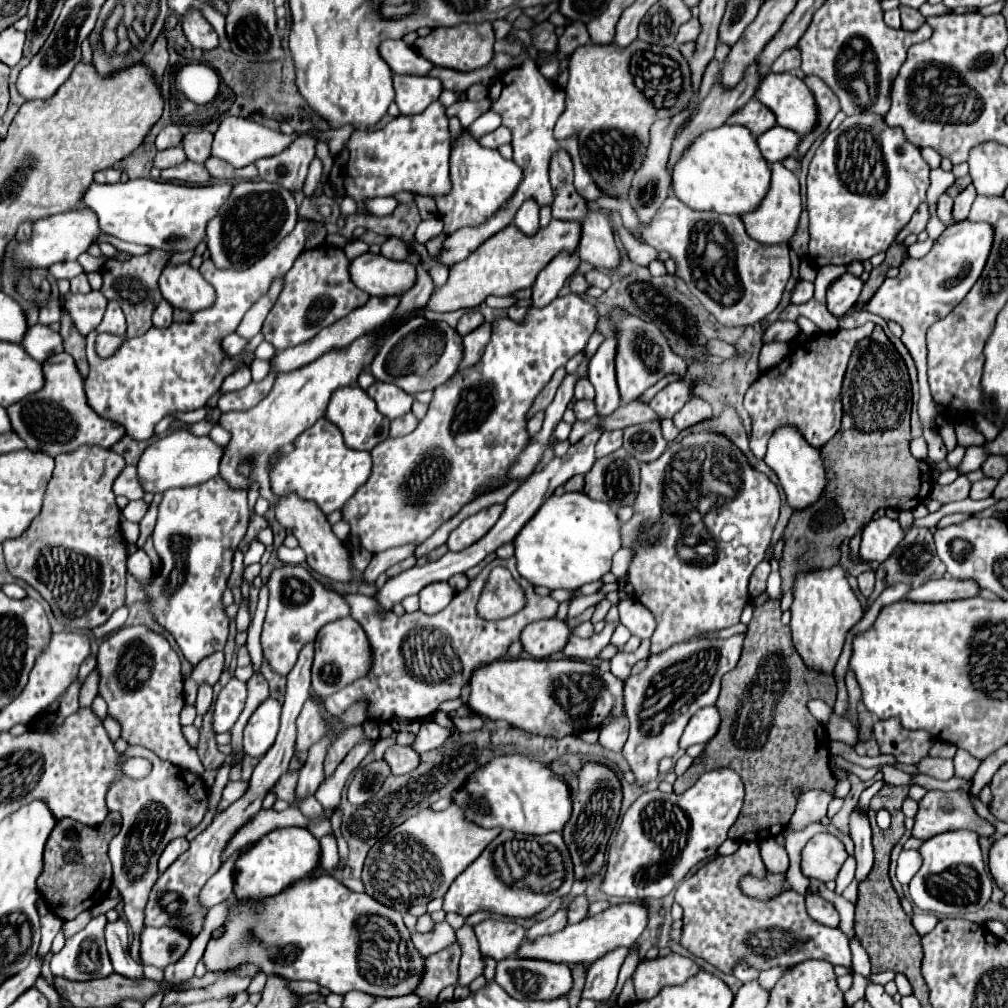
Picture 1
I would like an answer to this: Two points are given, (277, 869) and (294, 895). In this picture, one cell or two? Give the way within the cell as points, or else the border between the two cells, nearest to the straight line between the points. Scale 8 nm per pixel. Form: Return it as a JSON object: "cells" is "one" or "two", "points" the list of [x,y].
{"cells":"two","points":[[237,899],[258,900],[274,896],[275,894],[280,894],[285,888],[292,886],[297,880],[319,872]]}

